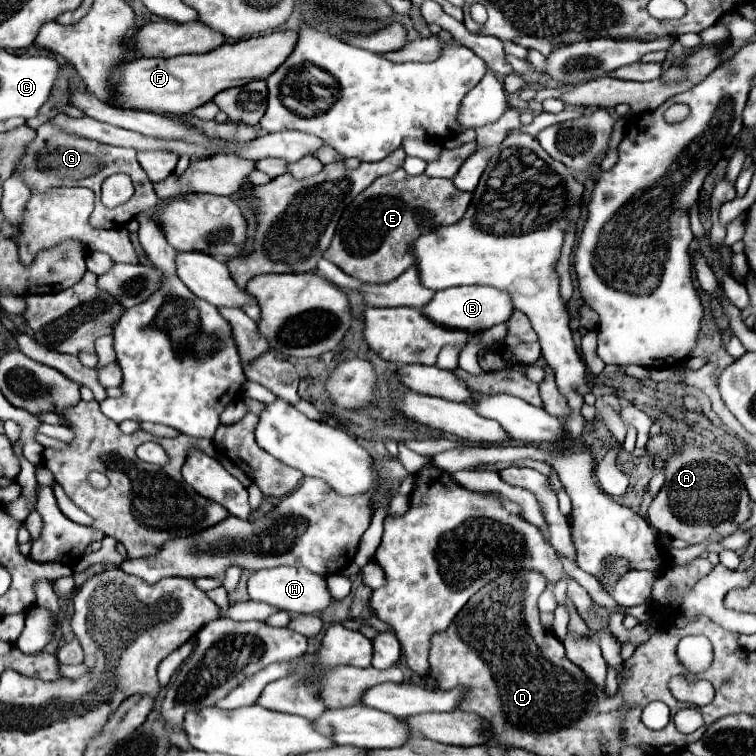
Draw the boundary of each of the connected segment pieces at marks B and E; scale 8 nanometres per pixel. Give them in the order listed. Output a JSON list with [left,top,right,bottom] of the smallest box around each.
[[421,286,515,334],[323,168,471,284]]

